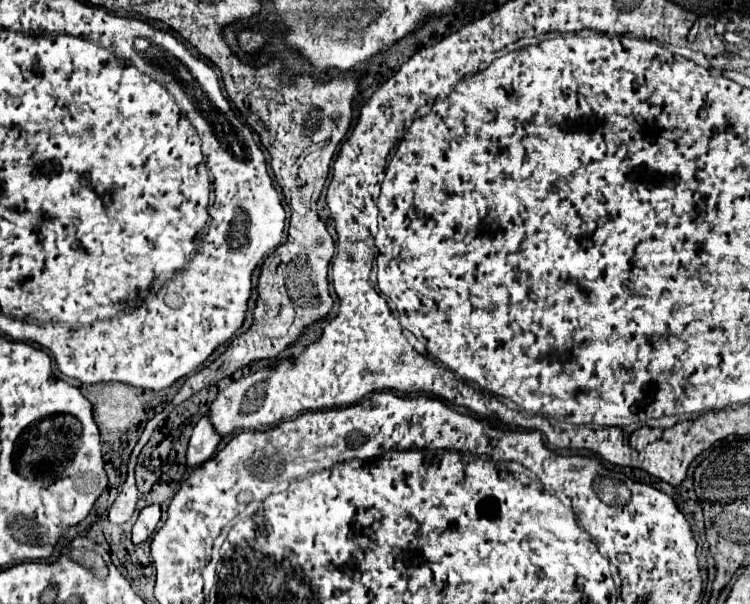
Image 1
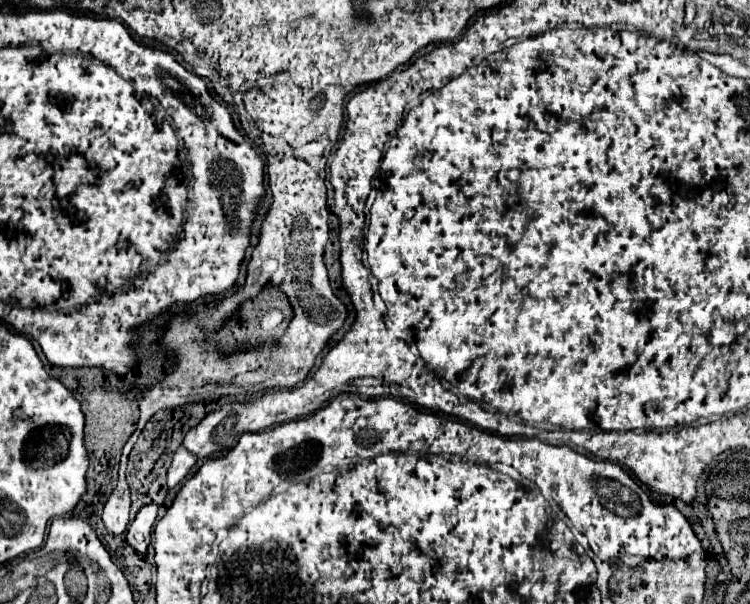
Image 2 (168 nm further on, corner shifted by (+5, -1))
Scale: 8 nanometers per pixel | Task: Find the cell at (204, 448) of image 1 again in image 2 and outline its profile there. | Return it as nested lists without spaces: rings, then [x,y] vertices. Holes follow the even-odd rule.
[[[180,444],[180,448],[174,452],[172,466],[168,468],[168,488],[178,486],[196,464],[198,464],[198,456],[188,448],[184,448],[184,444]]]

